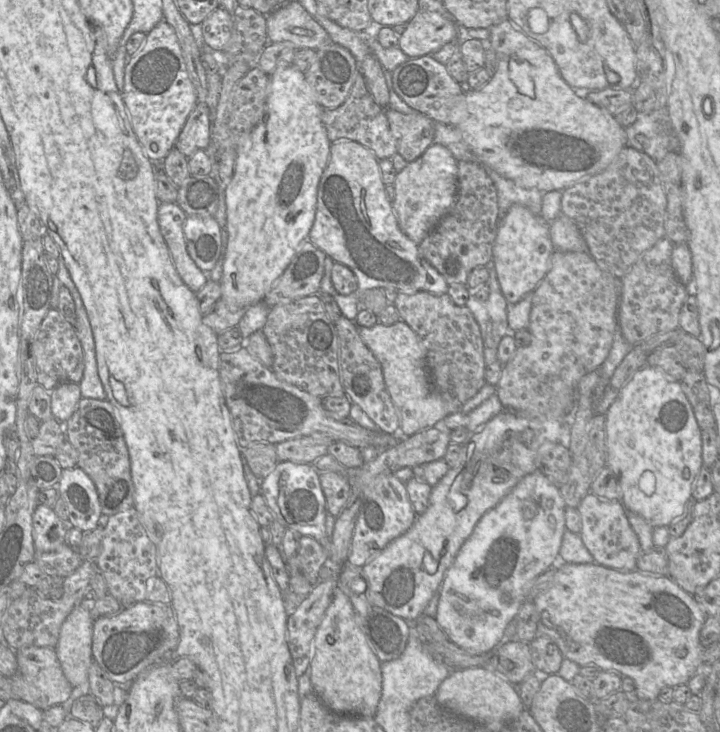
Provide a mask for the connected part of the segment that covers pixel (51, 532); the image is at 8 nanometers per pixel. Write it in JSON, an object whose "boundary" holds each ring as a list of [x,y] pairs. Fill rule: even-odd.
{"boundary":[[[38,504],[32,517],[32,537],[37,553],[51,552],[65,544],[67,522],[61,520],[51,507]]]}

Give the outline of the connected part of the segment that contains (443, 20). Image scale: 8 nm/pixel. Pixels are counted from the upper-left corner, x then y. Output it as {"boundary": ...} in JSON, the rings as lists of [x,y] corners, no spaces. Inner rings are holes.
{"boundary":[[[419,9],[398,38],[399,47],[409,58],[431,55],[458,34],[459,26],[453,18]]]}

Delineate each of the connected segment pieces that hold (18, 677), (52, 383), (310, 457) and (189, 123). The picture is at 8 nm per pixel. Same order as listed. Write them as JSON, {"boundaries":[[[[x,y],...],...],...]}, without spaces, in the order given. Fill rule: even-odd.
{"boundaries":[[[[27,646],[15,650],[17,671],[9,682],[12,693],[20,699],[40,710],[61,705],[69,700],[73,687],[65,677],[54,648]]],[[[50,308],[32,342],[32,357],[36,367],[37,382],[51,392],[62,383],[80,383],[84,372],[84,353],[74,327],[60,314]]],[[[324,432],[298,437],[276,444],[279,462],[290,461],[298,464],[312,464],[315,460],[328,453],[329,446],[334,442]]],[[[197,102],[189,114],[174,148],[187,158],[205,150],[210,142],[210,110],[206,103]]]]}

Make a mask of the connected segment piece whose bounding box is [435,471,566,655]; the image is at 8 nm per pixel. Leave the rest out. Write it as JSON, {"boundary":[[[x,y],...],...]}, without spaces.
{"boundary":[[[535,471],[524,476],[514,488],[492,509],[486,512],[475,526],[469,538],[464,542],[458,551],[453,563],[446,572],[442,582],[442,590],[438,602],[437,614],[435,617],[438,625],[445,631],[449,640],[462,649],[478,654],[489,655],[489,653],[499,645],[507,624],[517,615],[519,609],[526,600],[526,594],[535,579],[547,571],[549,568],[557,565],[559,560],[559,550],[562,543],[565,526],[565,501],[560,493],[559,486],[539,471]]]}

